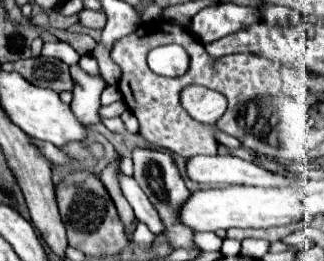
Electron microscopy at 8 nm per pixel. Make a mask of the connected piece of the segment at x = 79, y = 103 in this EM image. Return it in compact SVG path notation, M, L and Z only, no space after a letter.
M79 63L71 65L69 71L71 71L71 79L75 81L73 103L71 103L75 117L85 125L99 123L99 107L101 107L99 97L101 97L107 83L101 77L85 73L79 67Z

